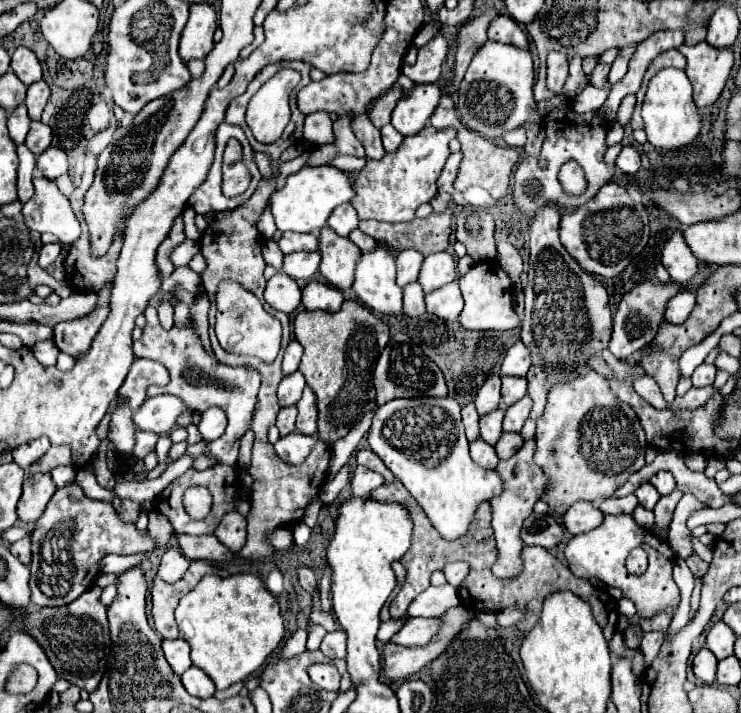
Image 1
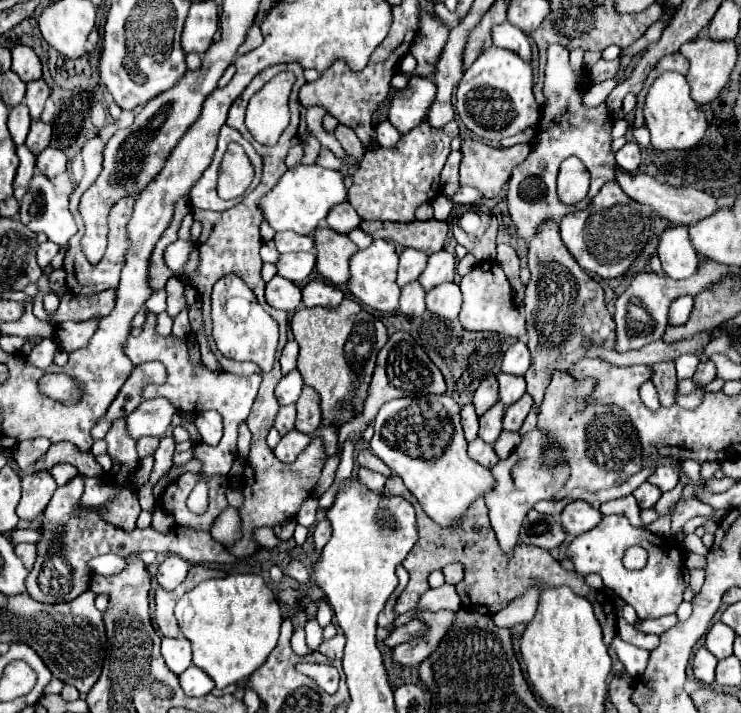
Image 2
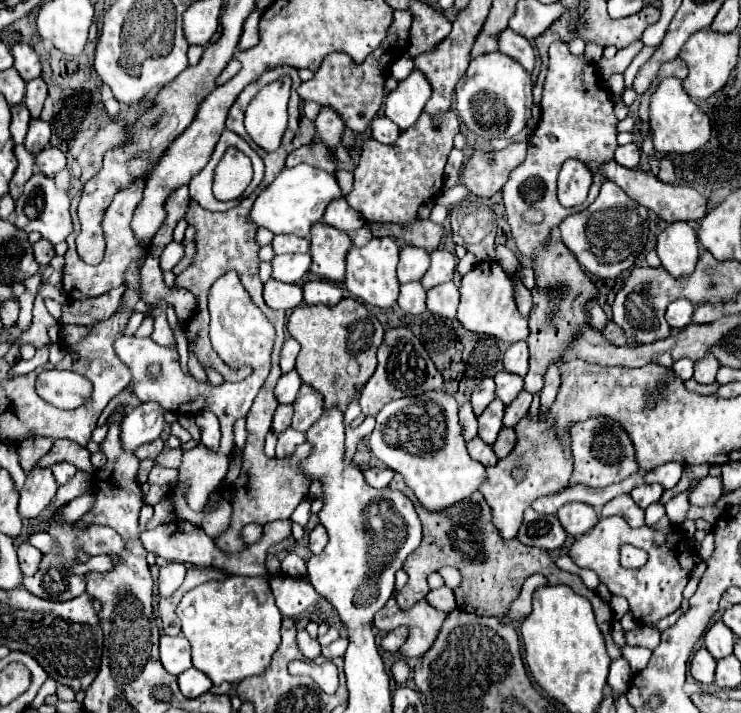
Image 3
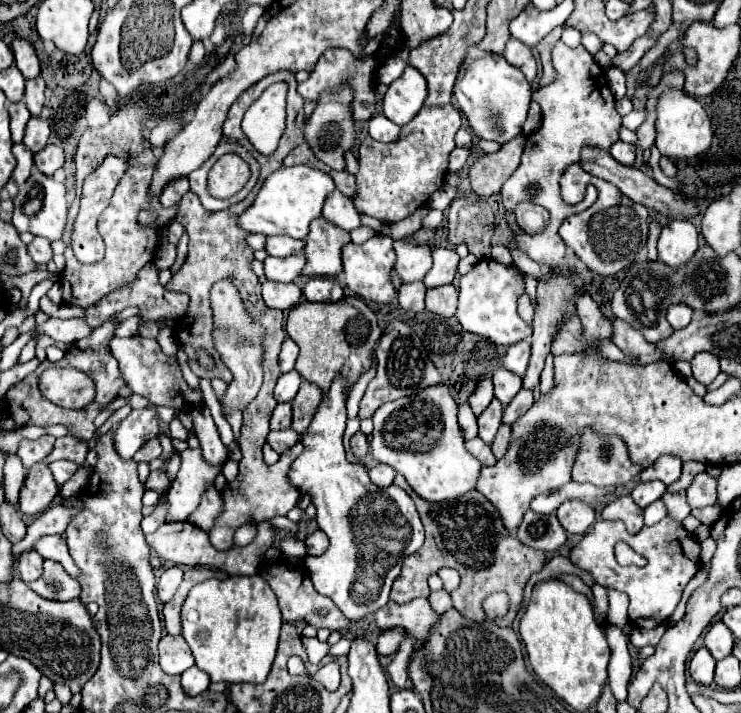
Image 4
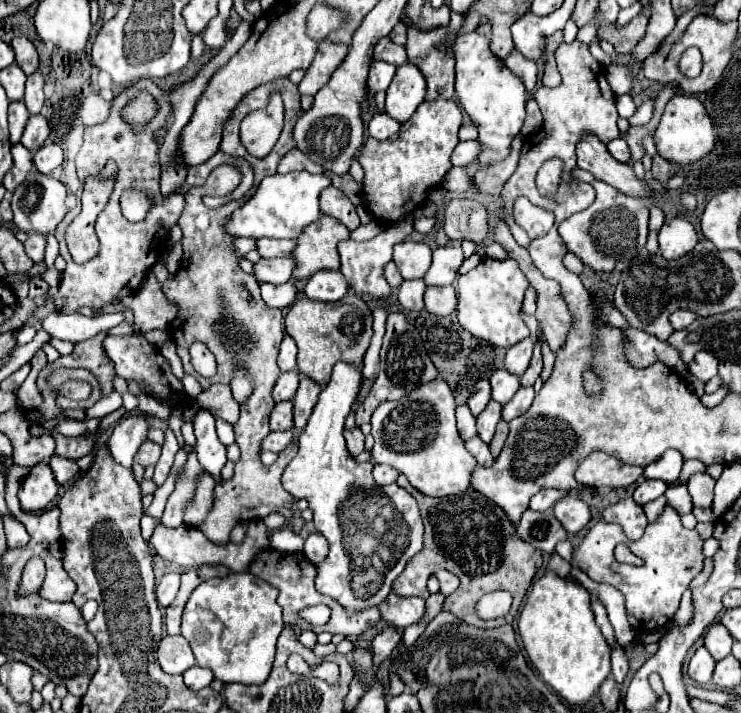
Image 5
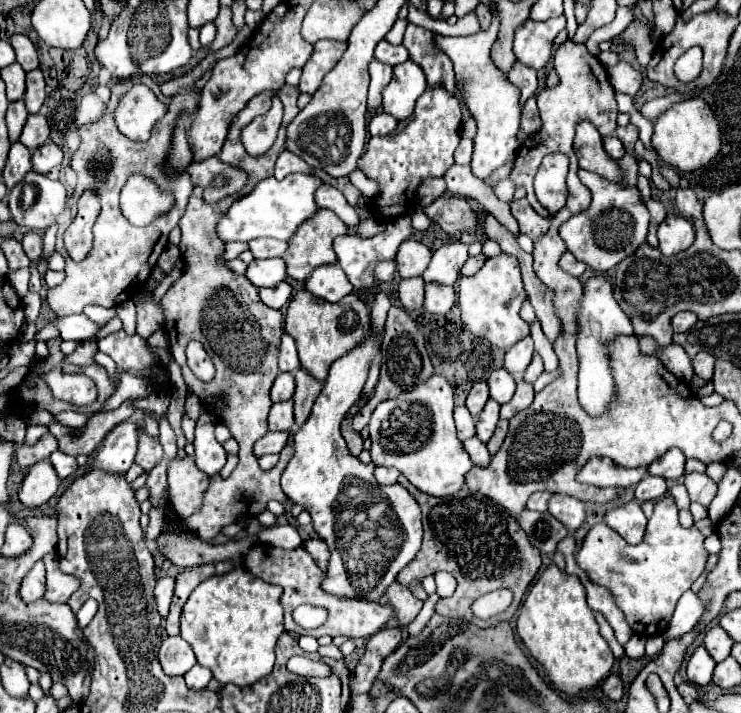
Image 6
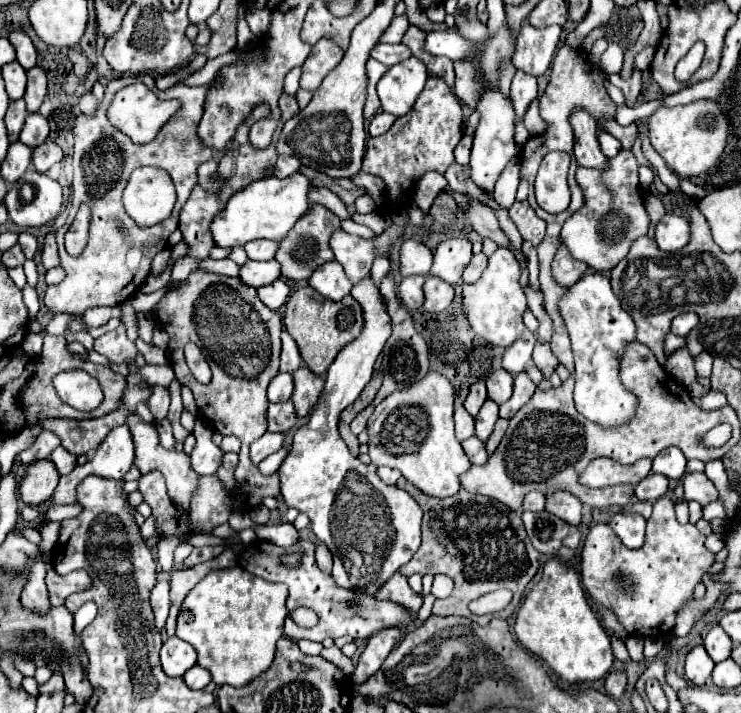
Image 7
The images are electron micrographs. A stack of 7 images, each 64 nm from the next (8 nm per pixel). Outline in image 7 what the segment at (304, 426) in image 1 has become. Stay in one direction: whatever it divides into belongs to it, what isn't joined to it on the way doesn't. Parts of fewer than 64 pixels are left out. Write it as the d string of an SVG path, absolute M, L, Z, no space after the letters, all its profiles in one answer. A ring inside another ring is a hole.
M300 366L298 370L294 370L292 376L294 376L292 402L294 402L296 414L300 418L300 416L308 414L308 410L312 408L312 404L318 400L320 392L324 390L324 378L316 376L306 366Z

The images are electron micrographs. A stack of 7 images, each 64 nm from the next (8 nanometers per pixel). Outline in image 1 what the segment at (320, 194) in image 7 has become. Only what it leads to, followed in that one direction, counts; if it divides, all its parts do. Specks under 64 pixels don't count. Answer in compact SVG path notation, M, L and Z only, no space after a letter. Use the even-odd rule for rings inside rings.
M344 204L344 206L338 206L334 212L332 212L332 218L328 218L328 226L338 232L340 236L348 236L354 228L358 228L358 216L356 216L356 210L352 208L352 204Z

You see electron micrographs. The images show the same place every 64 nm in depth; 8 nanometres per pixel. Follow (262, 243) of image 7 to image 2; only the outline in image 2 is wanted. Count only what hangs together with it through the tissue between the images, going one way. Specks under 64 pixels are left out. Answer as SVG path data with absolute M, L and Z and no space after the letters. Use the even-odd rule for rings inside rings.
M278 232L274 236L276 250L280 254L284 252L310 252L314 248L314 238L312 236L300 236L296 232Z

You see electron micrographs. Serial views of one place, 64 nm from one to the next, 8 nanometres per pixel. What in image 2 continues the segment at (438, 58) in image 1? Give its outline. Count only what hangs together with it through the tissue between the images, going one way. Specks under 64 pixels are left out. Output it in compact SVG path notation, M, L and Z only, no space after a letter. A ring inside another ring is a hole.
M420 10L420 30L418 30L416 42L410 48L410 54L418 62L418 66L416 66L418 76L432 74L434 62L438 60L440 50L444 48L446 40L448 40L448 26L434 14Z

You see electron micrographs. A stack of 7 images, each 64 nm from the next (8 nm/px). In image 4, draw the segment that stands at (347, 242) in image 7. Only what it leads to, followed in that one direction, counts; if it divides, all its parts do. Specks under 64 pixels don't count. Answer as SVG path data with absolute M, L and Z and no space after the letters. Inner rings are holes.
M376 234L374 238L370 238L364 244L354 244L348 242L342 250L342 278L344 284L356 294L362 296L366 300L372 302L380 302L380 304L388 304L394 296L396 290L390 282L390 270L394 266L394 248L392 248L392 238L388 234Z

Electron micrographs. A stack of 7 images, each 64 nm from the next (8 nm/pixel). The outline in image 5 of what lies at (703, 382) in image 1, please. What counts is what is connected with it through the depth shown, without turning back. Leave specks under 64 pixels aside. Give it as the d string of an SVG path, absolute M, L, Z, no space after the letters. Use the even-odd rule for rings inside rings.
M698 352L694 356L694 360L688 364L690 374L694 374L696 378L700 378L702 382L708 382L712 376L718 374L718 360L712 354L706 352Z

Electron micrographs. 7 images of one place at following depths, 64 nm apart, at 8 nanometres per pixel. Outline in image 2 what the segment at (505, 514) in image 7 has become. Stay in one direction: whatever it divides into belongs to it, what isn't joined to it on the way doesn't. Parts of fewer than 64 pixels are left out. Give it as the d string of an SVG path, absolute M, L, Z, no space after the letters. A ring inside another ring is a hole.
M392 474L390 478L388 478L388 482L386 482L386 486L384 486L384 494L394 494L394 496L402 496L402 498L406 498L406 500L410 500L412 504L414 504L414 496L408 492L408 488L402 484L402 478L400 476L396 476L396 474ZM482 496L476 498L476 502L468 508L464 520L458 522L456 526L450 526L450 528L436 526L436 522L432 522L432 518L428 518L424 514L420 504L414 504L414 508L416 508L420 538L418 538L418 544L408 554L408 558L402 562L402 566L410 574L410 582L408 582L406 590L402 590L402 594L398 596L398 602L394 606L394 610L398 614L404 614L404 612L418 606L420 596L429 589L428 576L431 572L444 568L444 564L460 562L464 566L464 580L462 580L462 584L458 584L458 596L462 600L464 610L472 610L472 612L492 616L492 614L500 612L504 606L508 606L516 596L520 596L534 582L540 582L542 588L570 586L576 594L580 594L584 598L592 596L590 604L594 606L594 614L600 622L600 626L602 626L604 642L606 642L606 646L612 644L612 640L616 636L614 600L610 596L606 596L602 590L598 592L598 590L586 586L584 576L564 570L560 566L560 562L554 560L550 556L550 552L544 550L544 548L521 544L516 546L511 556L504 554L504 550L500 550L500 546L496 542L496 534L490 526L488 508L486 508ZM598 596L600 596L600 602L598 602Z

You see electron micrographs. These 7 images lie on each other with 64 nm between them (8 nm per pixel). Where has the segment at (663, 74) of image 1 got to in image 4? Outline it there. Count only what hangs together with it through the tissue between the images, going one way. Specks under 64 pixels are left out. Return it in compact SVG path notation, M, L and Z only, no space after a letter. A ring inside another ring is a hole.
M666 90L658 102L658 120L656 120L656 148L662 156L672 160L688 160L706 152L712 144L712 124L702 108L702 104L684 94L682 90Z

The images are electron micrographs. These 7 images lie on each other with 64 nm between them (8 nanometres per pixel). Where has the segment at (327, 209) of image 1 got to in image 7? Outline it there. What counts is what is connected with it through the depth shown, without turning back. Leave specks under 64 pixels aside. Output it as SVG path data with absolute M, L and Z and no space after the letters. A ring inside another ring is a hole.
M296 172L282 180L276 176L268 176L238 190L236 194L232 194L226 208L220 214L216 214L216 218L210 224L210 234L216 246L236 248L236 246L244 246L250 240L260 240L260 238L280 240L296 224L296 220L304 212L308 212L310 208L310 202L306 196L308 188L310 188L308 178Z

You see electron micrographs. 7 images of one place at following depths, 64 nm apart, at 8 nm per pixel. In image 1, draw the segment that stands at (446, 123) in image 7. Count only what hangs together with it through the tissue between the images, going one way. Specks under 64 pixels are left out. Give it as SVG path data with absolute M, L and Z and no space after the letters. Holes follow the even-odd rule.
M426 126L420 134L404 138L394 154L386 154L380 160L366 158L366 166L358 172L352 188L352 206L360 220L384 220L384 222L410 222L420 204L430 202L436 192L436 180L450 154L448 142L456 136L456 128L436 130Z

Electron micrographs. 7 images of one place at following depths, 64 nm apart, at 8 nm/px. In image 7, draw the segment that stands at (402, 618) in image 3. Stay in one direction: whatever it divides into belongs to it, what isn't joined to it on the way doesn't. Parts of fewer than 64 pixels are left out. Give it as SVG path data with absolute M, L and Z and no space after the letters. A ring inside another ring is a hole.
M396 572L388 582L384 582L384 586L380 586L380 592L376 592L376 598L398 602L410 608L414 614L422 606L422 598L408 586L408 578L400 572Z

